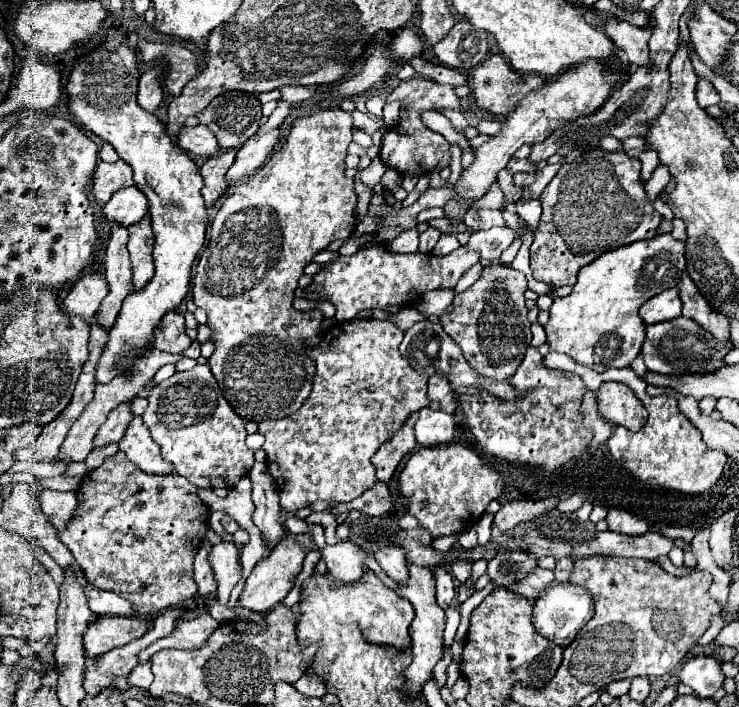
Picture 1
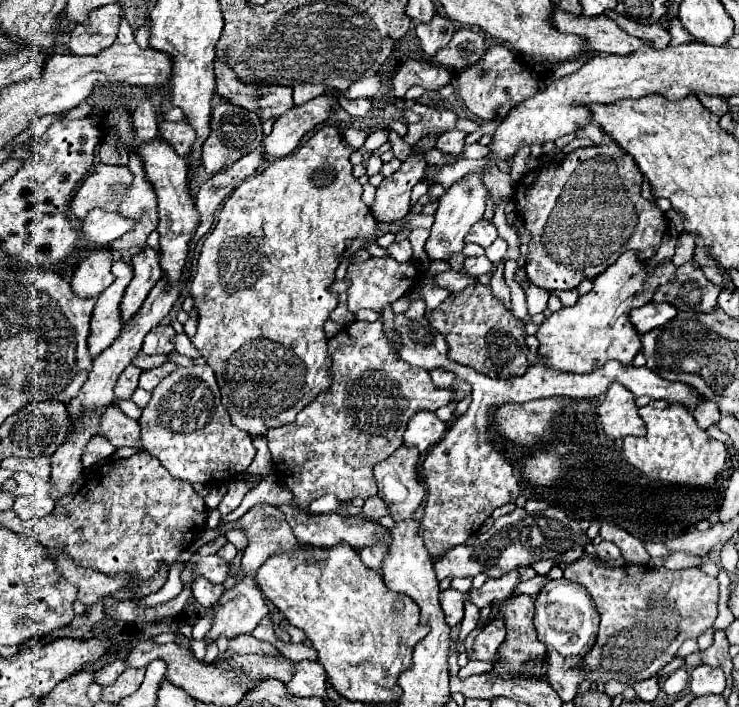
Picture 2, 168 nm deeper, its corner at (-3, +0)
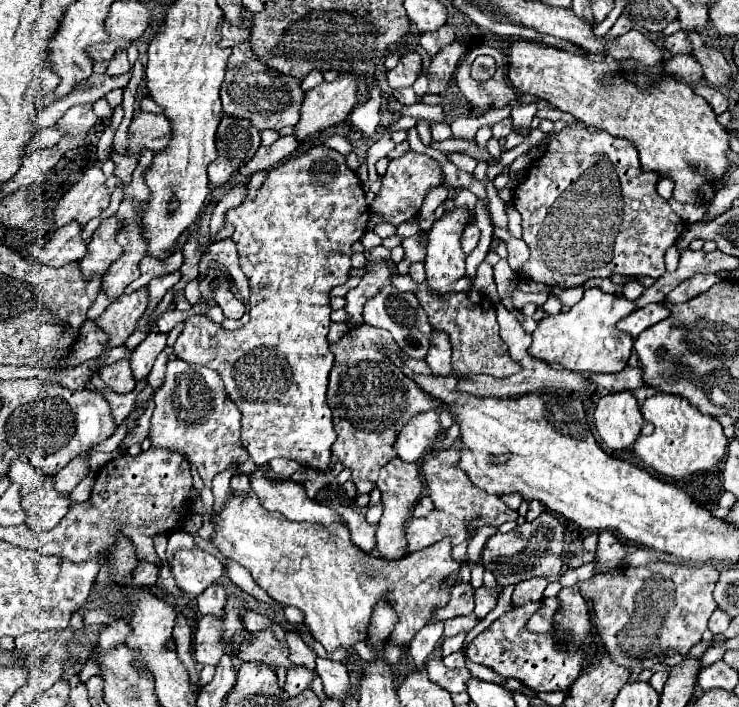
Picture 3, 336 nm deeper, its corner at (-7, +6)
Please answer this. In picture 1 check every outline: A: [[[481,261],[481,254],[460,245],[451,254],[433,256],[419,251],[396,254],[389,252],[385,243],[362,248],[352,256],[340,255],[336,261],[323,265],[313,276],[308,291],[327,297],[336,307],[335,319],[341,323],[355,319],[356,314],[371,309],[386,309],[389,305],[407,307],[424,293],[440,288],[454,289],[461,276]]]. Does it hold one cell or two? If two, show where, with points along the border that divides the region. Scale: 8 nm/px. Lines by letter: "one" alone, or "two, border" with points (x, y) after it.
A: one

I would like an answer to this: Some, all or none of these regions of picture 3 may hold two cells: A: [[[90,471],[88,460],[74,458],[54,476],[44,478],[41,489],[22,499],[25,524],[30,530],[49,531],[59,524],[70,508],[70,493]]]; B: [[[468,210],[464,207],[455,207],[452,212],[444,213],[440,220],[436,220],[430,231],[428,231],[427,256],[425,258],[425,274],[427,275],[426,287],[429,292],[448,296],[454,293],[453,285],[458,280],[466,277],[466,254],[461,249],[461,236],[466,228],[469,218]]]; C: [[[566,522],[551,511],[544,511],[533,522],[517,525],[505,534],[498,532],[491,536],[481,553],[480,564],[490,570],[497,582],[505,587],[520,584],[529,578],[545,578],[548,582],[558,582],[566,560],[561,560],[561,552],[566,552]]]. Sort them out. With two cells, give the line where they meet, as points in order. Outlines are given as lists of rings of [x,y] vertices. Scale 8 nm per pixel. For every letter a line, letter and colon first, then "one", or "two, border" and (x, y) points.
A: two, border (53, 476), (52, 482), (55, 488), (61, 494), (69, 495)
B: one
C: one

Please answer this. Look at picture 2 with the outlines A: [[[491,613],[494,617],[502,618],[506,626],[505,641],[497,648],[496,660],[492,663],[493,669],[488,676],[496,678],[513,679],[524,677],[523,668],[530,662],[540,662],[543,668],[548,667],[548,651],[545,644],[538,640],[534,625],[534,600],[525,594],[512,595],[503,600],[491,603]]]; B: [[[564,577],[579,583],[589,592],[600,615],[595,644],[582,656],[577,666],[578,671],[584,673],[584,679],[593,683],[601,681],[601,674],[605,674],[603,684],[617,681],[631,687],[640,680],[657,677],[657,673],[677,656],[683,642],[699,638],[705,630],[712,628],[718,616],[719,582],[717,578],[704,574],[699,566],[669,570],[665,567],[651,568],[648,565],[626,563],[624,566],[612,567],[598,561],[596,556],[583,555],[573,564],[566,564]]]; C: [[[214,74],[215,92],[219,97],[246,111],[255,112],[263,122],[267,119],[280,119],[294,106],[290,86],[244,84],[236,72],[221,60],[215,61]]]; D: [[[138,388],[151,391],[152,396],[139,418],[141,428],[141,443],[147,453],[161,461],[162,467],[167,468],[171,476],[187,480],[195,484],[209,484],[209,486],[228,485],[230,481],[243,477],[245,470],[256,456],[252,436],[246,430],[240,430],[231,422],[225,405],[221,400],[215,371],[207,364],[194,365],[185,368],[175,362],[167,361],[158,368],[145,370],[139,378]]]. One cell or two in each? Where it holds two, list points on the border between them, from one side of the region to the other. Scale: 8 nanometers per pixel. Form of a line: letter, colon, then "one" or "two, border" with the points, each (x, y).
A: one
B: one
C: one
D: two, border (178, 366), (164, 378), (152, 391)

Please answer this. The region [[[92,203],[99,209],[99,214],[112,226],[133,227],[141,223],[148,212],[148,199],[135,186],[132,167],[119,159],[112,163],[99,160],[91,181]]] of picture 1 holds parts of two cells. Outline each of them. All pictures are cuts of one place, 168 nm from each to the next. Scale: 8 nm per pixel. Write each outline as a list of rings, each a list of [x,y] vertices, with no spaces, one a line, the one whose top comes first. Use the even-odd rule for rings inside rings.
[[[119,159],[112,163],[99,160],[91,181],[92,203],[100,209],[114,192],[135,185],[132,167]]]
[[[135,185],[121,188],[103,204],[99,214],[112,226],[133,227],[149,215],[148,199]]]

